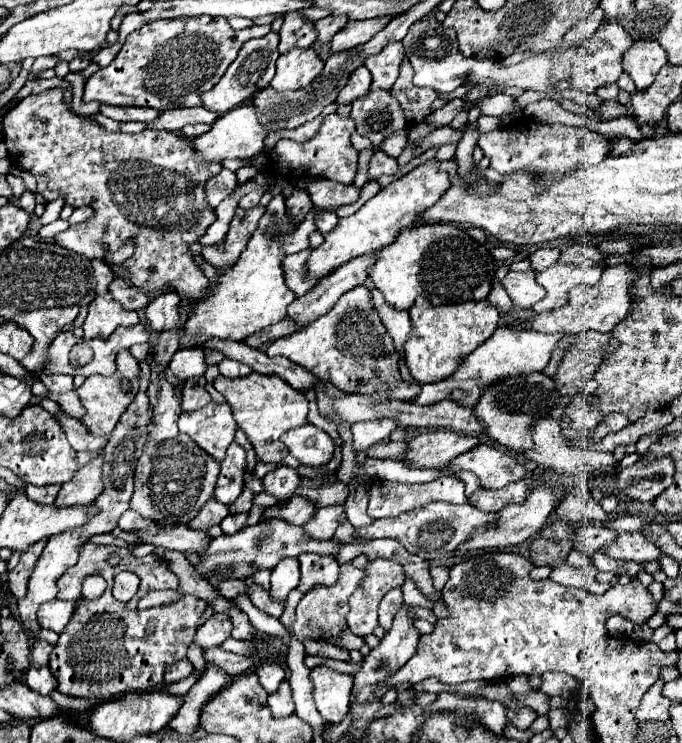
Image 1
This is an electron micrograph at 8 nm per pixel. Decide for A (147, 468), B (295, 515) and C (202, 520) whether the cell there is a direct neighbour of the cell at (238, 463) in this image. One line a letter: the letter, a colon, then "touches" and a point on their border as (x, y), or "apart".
A: touches (217, 478)
B: apart
C: touches (220, 501)

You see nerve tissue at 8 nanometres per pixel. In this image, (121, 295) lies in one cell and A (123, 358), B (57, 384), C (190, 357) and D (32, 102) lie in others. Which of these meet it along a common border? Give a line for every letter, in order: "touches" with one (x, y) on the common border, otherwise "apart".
A: apart
B: apart
C: apart
D: touches (137, 287)

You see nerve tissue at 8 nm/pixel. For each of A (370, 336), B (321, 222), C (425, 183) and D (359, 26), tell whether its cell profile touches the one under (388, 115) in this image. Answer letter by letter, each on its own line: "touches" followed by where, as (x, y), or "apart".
A: apart
B: apart
C: apart
D: apart

